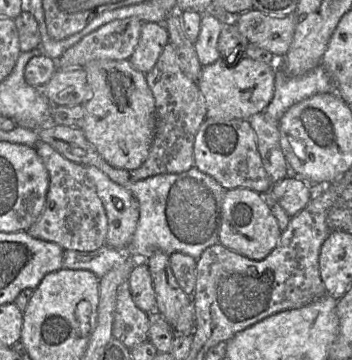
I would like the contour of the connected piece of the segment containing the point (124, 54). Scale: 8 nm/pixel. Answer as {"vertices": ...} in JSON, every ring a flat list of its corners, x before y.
{"vertices":[[137,17,116,19,83,37,58,60,59,69,82,69,93,60,125,60,133,54,143,23]]}

